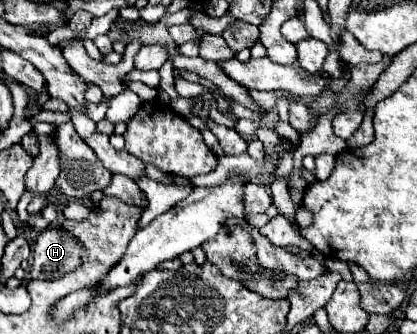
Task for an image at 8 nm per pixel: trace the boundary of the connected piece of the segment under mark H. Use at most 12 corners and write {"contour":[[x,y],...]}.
{"contour":[[61,227],[33,245],[29,279],[79,265],[81,245]]}

